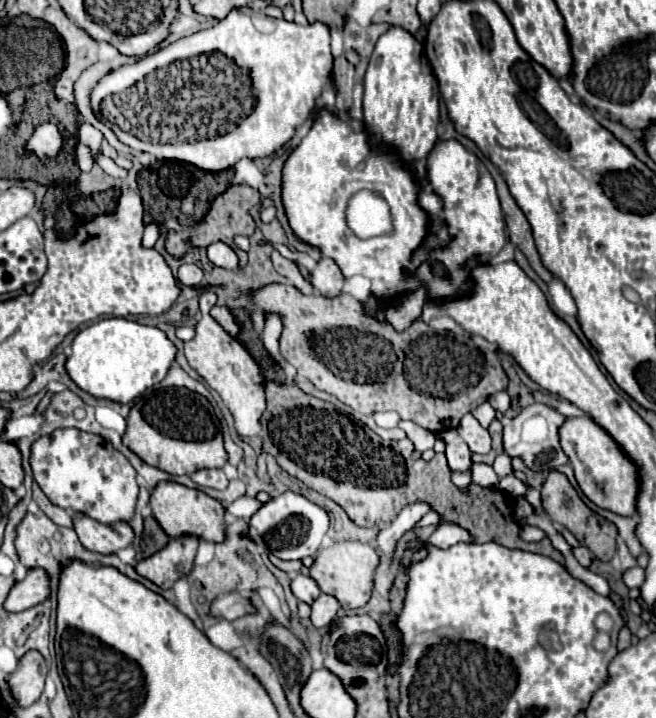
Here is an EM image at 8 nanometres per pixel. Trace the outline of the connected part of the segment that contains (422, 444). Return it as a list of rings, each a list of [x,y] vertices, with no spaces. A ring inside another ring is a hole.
[[[401,422],[401,428],[405,430],[405,434],[409,436],[409,440],[415,444],[415,450],[419,452],[425,452],[429,448],[433,448],[433,442],[435,442],[435,434],[417,426],[415,422]]]

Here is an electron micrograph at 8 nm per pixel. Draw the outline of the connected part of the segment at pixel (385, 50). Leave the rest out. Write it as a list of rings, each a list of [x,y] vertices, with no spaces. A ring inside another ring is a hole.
[[[391,26],[375,44],[365,72],[367,90],[363,96],[363,120],[373,134],[373,144],[397,146],[401,158],[417,166],[437,142],[439,86],[425,58],[423,44],[401,26]]]

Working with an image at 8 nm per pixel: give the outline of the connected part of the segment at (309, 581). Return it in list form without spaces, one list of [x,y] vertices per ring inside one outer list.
[[[299,574],[293,582],[291,582],[291,592],[299,602],[305,604],[313,604],[313,600],[317,600],[317,596],[321,594],[319,586],[315,584],[313,578],[309,578],[307,574]]]

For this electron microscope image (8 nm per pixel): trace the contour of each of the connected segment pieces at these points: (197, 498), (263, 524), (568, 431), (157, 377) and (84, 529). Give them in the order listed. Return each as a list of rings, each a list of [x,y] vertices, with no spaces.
[[[167,480],[157,484],[157,488],[153,488],[149,506],[153,510],[155,520],[159,522],[159,526],[165,530],[169,538],[175,536],[179,538],[183,534],[195,534],[197,538],[205,538],[211,542],[221,542],[225,538],[225,520],[223,520],[225,508],[221,502],[217,502],[215,498],[207,496],[201,490],[193,490],[173,480]]]
[[[285,490],[281,494],[273,494],[271,500],[263,502],[261,508],[251,516],[249,526],[259,532],[265,546],[277,558],[281,558],[281,560],[301,560],[301,558],[313,556],[319,550],[321,540],[323,540],[323,536],[329,528],[329,516],[323,508],[309,502],[301,494]]]
[[[585,416],[567,418],[565,424],[561,424],[559,428],[559,440],[561,440],[563,452],[567,454],[573,466],[579,488],[593,504],[621,516],[637,514],[635,500],[637,500],[639,472],[603,428],[599,428],[591,418],[585,418]]]
[[[103,318],[77,332],[71,342],[71,354],[65,360],[65,370],[87,394],[127,404],[165,378],[175,352],[173,342],[155,326],[143,326],[125,318]]]
[[[75,514],[73,528],[87,550],[101,554],[115,554],[133,542],[133,530],[125,522],[101,524],[85,514]]]

